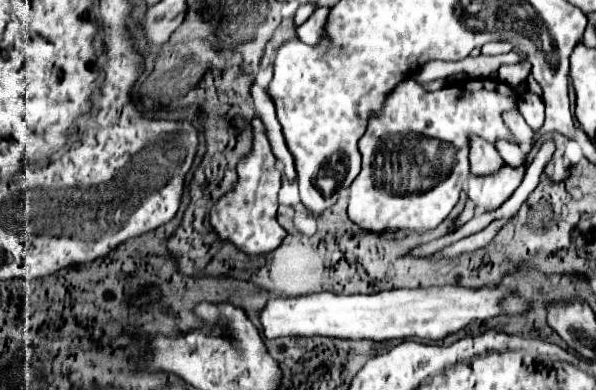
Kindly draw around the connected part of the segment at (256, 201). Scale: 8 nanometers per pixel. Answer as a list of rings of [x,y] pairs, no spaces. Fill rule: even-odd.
[[[259,116],[253,120],[255,138],[253,150],[237,164],[239,180],[235,188],[219,198],[211,208],[211,224],[219,238],[233,242],[239,250],[247,254],[263,254],[275,250],[287,232],[277,224],[277,192],[281,188],[281,172],[277,170],[277,158],[271,152],[269,140],[265,136],[265,126]]]

